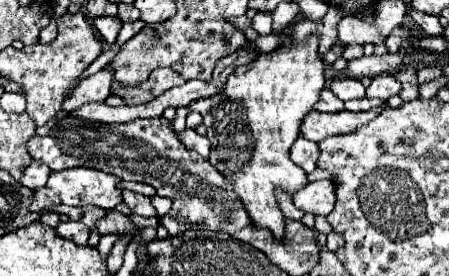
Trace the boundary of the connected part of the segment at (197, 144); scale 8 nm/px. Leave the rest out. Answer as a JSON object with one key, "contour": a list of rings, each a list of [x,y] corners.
{"contour":[[[185,129],[183,132],[179,132],[177,136],[179,136],[179,140],[183,142],[183,146],[187,150],[193,150],[203,158],[209,156],[209,140],[207,140],[206,136],[197,134],[193,129]]]}

